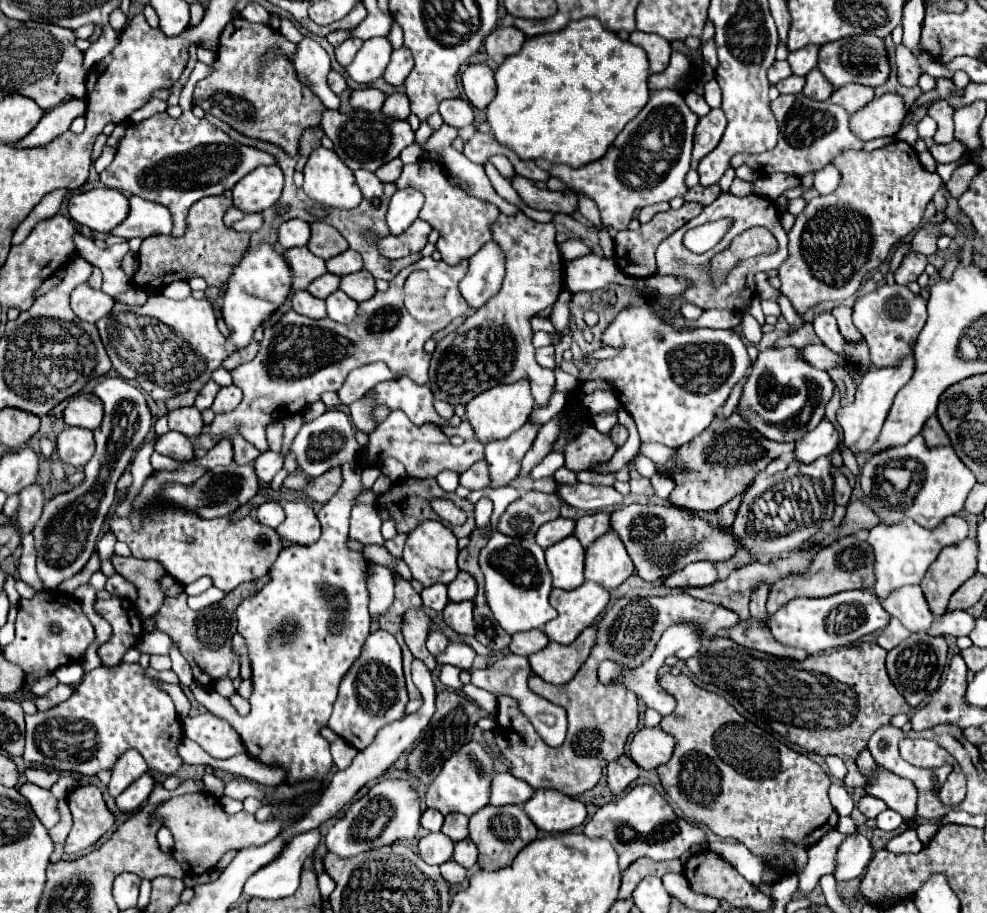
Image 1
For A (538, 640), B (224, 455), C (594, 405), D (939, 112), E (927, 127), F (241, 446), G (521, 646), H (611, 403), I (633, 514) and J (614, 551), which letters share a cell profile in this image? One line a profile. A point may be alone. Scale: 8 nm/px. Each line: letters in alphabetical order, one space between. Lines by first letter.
A G
B
C H
D
E
F
I
J

